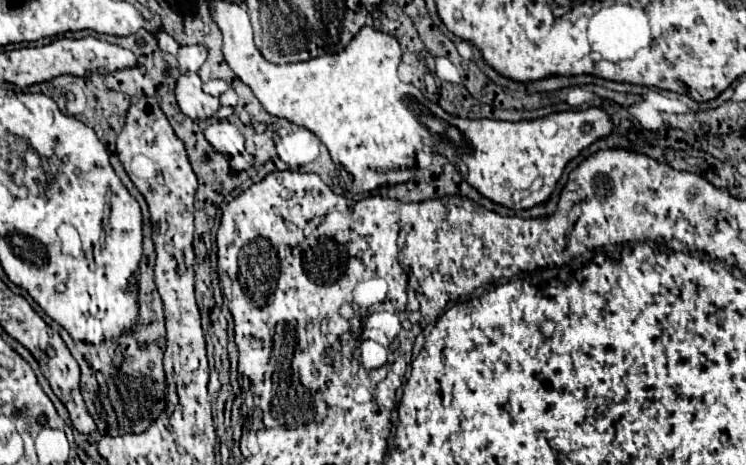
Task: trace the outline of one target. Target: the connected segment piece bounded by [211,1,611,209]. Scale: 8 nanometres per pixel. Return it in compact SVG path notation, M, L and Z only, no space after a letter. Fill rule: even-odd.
M213 1L213 17L219 29L223 31L223 55L235 75L253 91L253 95L261 101L267 113L287 119L295 125L307 127L315 133L329 149L331 159L337 167L343 167L351 177L351 193L373 191L379 185L395 185L413 177L415 169L415 153L417 151L437 151L447 159L461 157L467 165L467 183L475 187L483 197L505 205L509 209L527 209L539 203L545 203L553 193L565 165L571 157L579 155L581 149L589 147L599 137L607 137L611 133L611 121L605 111L591 107L587 111L561 111L551 113L533 121L497 121L497 119L461 119L445 113L437 103L431 103L423 97L423 93L413 87L401 83L397 77L397 67L401 63L401 47L395 37L375 31L373 27L363 27L353 41L345 47L345 51L337 55L323 55L303 63L275 65L265 61L259 49L253 43L253 29L249 23L249 15L233 3ZM413 101L419 103L419 109L413 109ZM377 169L387 169L387 173L377 173ZM541 181L541 187L535 189L533 183Z

